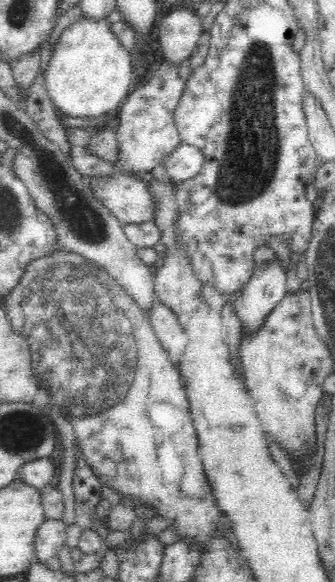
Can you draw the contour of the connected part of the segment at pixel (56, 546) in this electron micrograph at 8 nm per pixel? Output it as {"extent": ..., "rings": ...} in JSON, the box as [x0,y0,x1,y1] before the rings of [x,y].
{"extent":[35,518,66,563],"rings":[[[45,518],[35,534],[35,559],[47,563],[53,557],[58,557],[66,542],[65,523],[62,519]]]}

